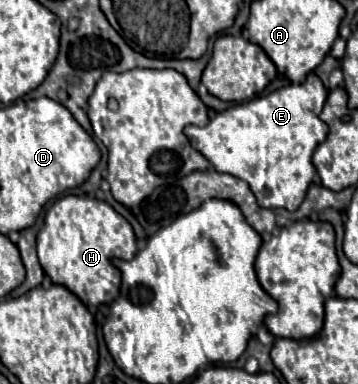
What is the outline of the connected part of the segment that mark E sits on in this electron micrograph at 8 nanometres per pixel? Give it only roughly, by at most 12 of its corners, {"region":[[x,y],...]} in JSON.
{"region":[[327,89],[257,95],[185,135],[261,207],[295,211]]}

